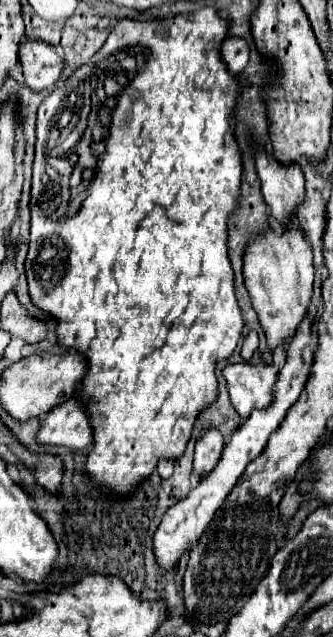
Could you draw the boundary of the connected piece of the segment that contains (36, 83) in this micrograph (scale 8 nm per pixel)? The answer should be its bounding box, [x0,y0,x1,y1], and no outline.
[19,40,65,92]

